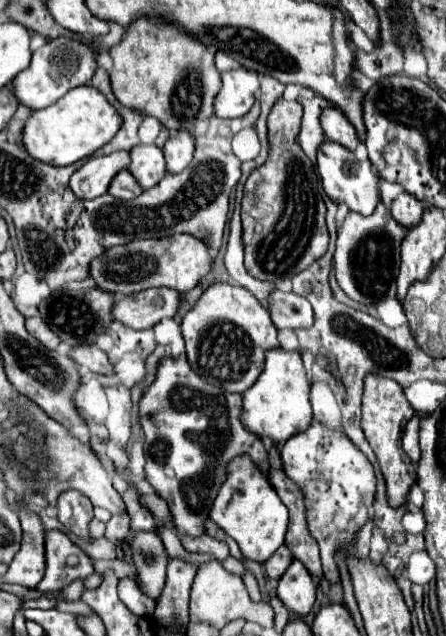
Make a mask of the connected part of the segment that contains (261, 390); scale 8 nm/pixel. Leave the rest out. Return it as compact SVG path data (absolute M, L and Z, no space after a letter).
M283 348L269 350L265 354L265 368L257 382L243 394L241 422L245 430L253 432L257 438L271 442L271 446L281 446L291 436L309 428L313 420L309 404L309 384L305 378L305 368L301 354L297 350L285 352Z

